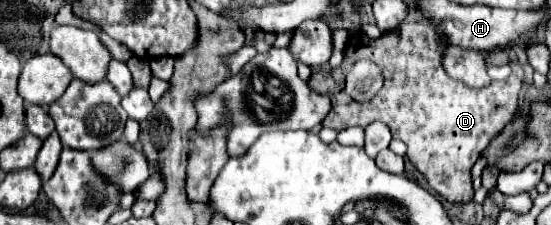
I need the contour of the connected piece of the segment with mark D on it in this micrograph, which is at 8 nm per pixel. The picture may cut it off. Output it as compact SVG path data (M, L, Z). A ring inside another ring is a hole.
M401 23L400 28L398 31L383 33L383 37L375 41L367 39L367 35L363 33L353 35L347 43L345 61L339 69L333 69L333 73L311 73L309 87L325 91L333 103L333 109L323 119L323 127L341 131L351 125L365 127L373 121L383 121L385 125L389 125L389 129L391 125L397 125L399 129L401 121L403 131L399 133L399 139L407 145L409 161L425 177L429 187L451 203L471 201L471 167L479 159L481 151L489 145L489 141L515 117L521 79L511 77L509 85L505 81L493 81L489 87L475 91L465 83L451 79L443 71L441 55L445 45L439 43L439 37L431 23ZM357 59L375 61L385 75L383 89L367 103L351 99L343 89L345 71L349 71L349 67Z

